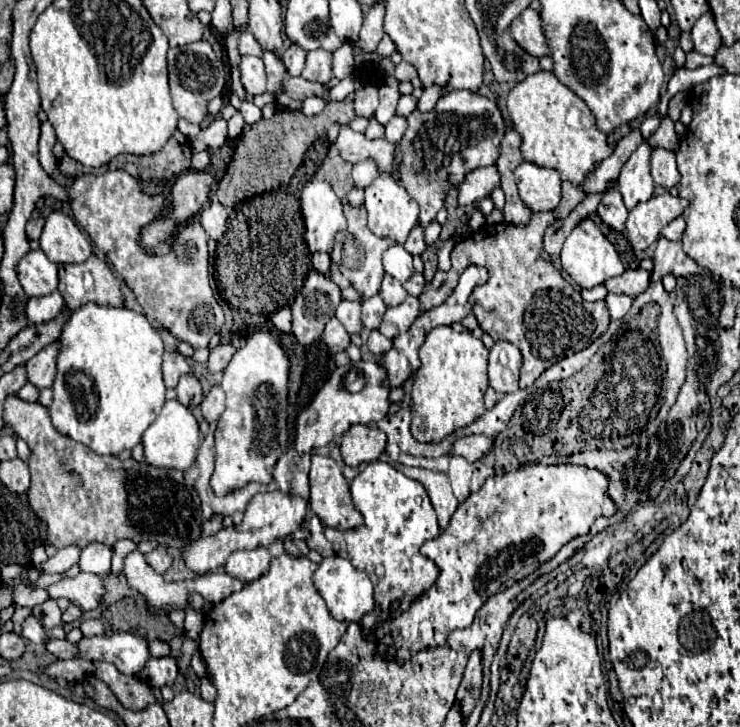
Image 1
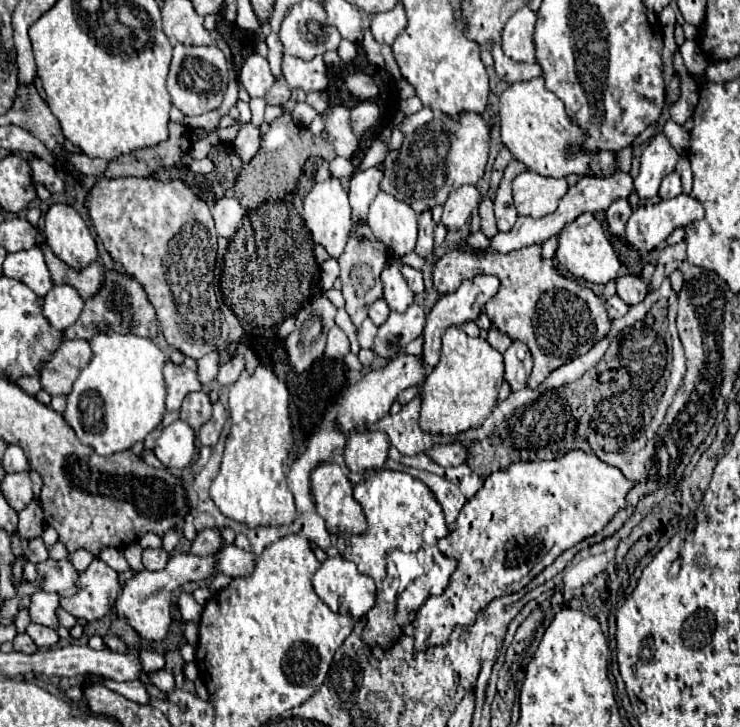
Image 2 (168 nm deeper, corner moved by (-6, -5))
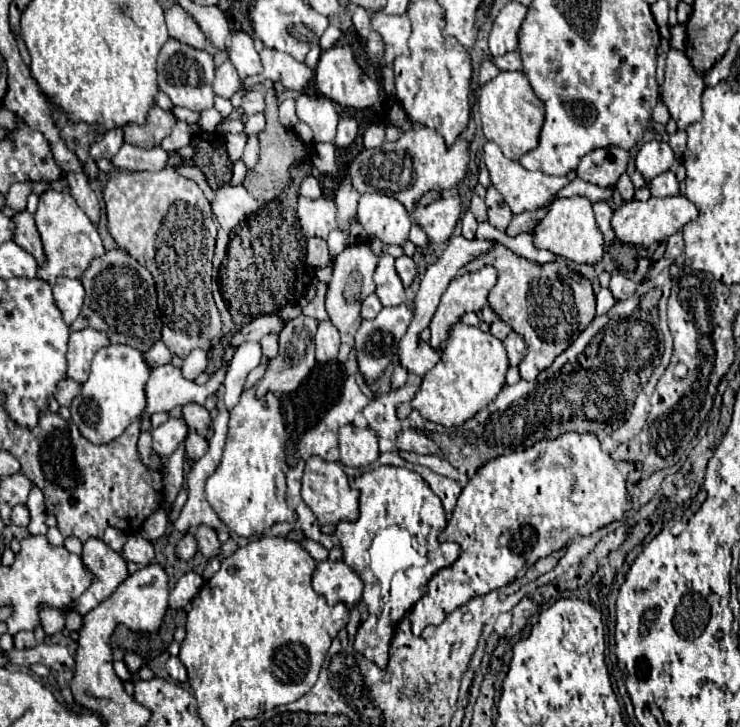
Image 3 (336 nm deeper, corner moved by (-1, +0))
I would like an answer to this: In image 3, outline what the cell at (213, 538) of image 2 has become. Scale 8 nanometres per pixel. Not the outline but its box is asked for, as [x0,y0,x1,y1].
[176,533,198,559]

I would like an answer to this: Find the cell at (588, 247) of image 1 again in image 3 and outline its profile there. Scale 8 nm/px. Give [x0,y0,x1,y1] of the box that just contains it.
[534,197,604,265]

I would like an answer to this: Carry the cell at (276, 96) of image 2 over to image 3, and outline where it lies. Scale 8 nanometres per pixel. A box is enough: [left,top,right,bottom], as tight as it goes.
[242,91,264,115]

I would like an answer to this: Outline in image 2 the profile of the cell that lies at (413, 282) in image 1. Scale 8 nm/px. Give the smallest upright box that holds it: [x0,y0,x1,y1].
[401,266,423,294]

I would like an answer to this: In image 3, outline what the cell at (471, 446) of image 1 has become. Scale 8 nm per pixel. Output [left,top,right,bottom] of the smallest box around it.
[396,429,440,455]

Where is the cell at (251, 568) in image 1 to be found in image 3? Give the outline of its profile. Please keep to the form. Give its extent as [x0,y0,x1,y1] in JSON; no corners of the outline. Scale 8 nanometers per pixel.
[196,525,222,559]

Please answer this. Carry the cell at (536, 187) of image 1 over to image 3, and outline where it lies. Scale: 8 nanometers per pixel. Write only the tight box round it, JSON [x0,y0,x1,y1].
[484,141,568,213]

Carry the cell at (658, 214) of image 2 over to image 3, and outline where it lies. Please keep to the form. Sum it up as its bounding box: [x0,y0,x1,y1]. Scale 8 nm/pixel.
[612,195,698,245]

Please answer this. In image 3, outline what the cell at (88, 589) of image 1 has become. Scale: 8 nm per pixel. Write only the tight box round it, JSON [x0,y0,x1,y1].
[72,539,128,615]

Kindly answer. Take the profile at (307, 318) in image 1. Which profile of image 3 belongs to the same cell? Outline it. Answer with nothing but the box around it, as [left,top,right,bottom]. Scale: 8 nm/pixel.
[256,315,318,397]

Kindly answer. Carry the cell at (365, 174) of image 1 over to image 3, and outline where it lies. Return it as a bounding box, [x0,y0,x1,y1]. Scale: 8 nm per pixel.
[328,229,348,259]

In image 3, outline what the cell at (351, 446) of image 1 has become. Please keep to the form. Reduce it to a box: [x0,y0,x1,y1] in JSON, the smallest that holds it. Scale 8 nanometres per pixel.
[338,425,378,467]

